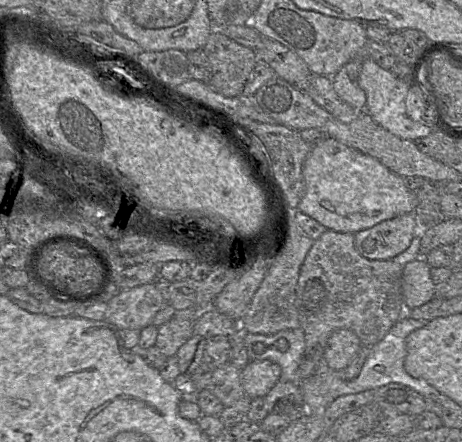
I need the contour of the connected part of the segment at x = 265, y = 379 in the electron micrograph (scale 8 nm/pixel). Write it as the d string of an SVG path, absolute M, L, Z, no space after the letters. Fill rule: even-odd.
M251 360L241 371L245 395L251 399L264 398L280 379L280 366L270 360Z

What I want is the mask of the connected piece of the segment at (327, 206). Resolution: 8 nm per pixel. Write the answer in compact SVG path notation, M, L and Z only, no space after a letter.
M331 137L311 146L303 164L305 193L297 209L327 229L356 233L415 211L418 199L407 186L406 179L376 158Z

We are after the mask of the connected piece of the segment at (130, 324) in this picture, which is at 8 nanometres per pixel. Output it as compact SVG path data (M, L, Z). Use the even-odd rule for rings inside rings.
M151 282L131 289L121 290L107 304L107 318L105 321L121 330L141 330L152 325L155 315L167 305L167 302L157 288L156 283Z

